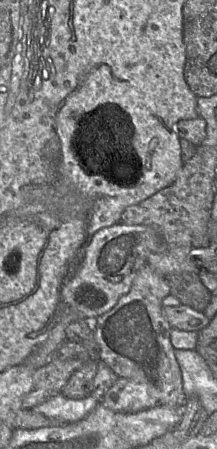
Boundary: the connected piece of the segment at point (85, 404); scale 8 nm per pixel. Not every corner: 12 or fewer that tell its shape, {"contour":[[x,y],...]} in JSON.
{"contour":[[59,393],[31,410],[58,423],[85,418],[100,401]]}

